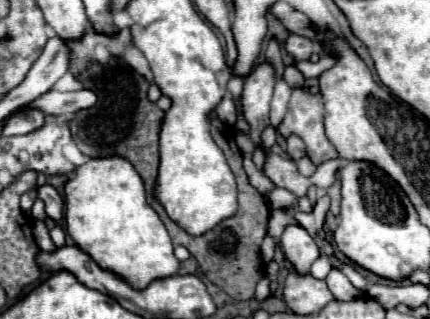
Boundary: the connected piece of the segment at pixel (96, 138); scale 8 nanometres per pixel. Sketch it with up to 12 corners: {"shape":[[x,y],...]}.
{"shape":[[122,59],[76,79],[98,105],[70,121],[86,157],[120,155],[154,199],[164,111]]}

